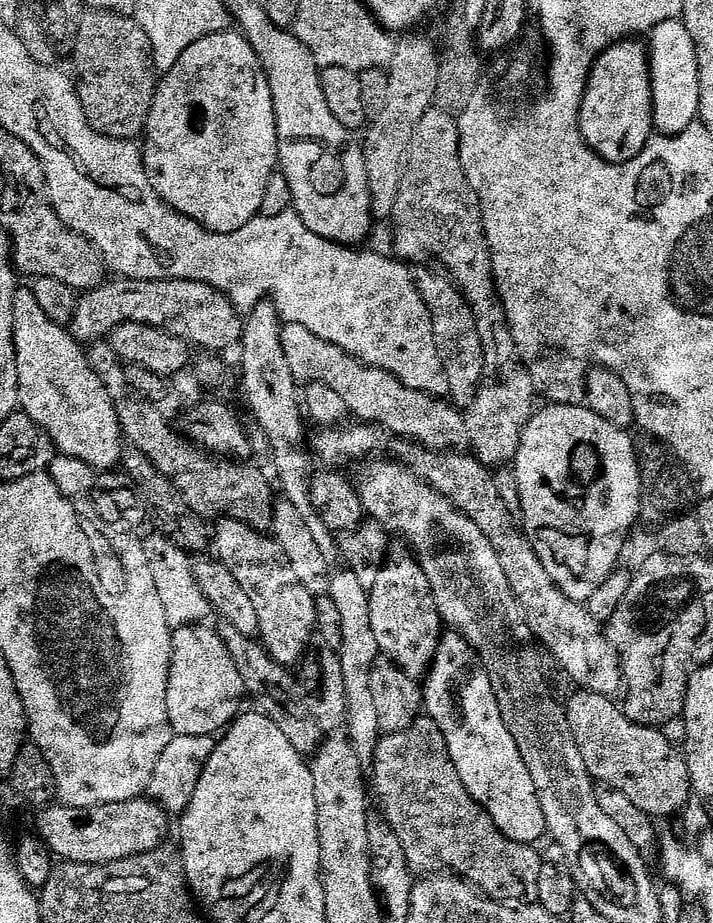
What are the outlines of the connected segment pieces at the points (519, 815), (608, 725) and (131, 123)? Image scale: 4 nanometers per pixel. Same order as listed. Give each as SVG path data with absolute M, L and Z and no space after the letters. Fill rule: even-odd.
M467 723L463 729L457 729L452 725L446 734L451 760L456 765L458 776L467 792L487 812L496 828L516 844L535 845L547 833L545 814L536 794L536 783L533 782L525 763L521 761L520 751L512 738L499 738L496 734L490 734L486 727L488 726L484 724ZM461 734L470 737L468 740L456 740L454 735Z
M587 690L577 692L566 704L568 724L593 781L622 790L634 806L650 817L672 816L682 811L688 804L688 796L693 795L683 751L677 745L675 748L659 727L636 724L617 705L615 708L609 697Z
M88 16L88 20L84 20L84 26L78 29L80 48L76 48L76 52L80 52L80 56L76 56L76 64L80 64L80 96L84 96L84 104L88 104L88 116L96 120L93 130L104 128L104 136L112 132L110 138L129 142L143 137L158 83L158 69L146 30L140 32L137 24L128 24L128 20L112 20L112 16Z

